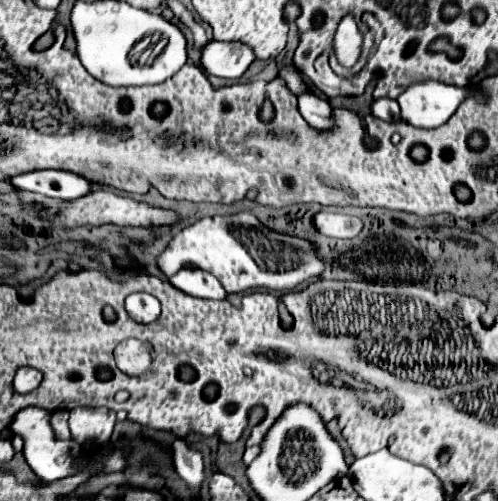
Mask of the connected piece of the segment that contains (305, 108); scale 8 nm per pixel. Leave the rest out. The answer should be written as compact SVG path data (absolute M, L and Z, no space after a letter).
M302 92L302 96L298 96L298 108L312 128L326 130L332 126L332 118L330 118L332 108L326 98L320 98L312 92Z

